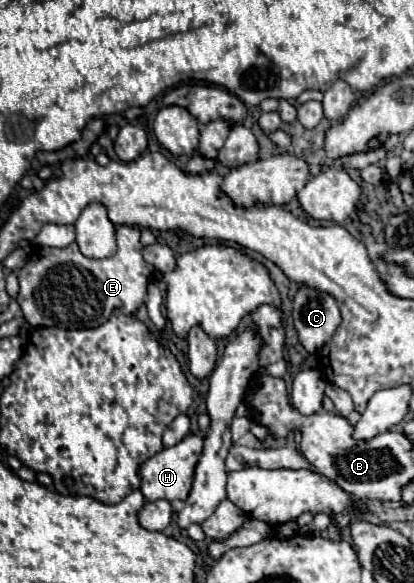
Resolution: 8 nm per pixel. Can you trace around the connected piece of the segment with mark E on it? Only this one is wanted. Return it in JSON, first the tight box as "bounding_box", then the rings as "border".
{"bounding_box":[17,226,153,330],"border":[[[117,226],[117,252],[105,260],[85,258],[73,242],[71,246],[61,250],[39,248],[17,274],[17,302],[23,310],[23,318],[31,326],[83,330],[101,326],[111,318],[115,310],[121,310],[125,316],[131,316],[145,302],[153,266],[149,266],[141,256],[139,228]]]}

